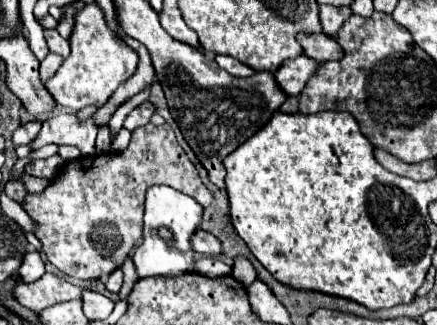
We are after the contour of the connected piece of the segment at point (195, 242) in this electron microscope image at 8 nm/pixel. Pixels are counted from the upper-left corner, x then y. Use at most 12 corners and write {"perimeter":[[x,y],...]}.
{"perimeter":[[196,228],[192,248],[202,256],[218,256],[220,240]]}

